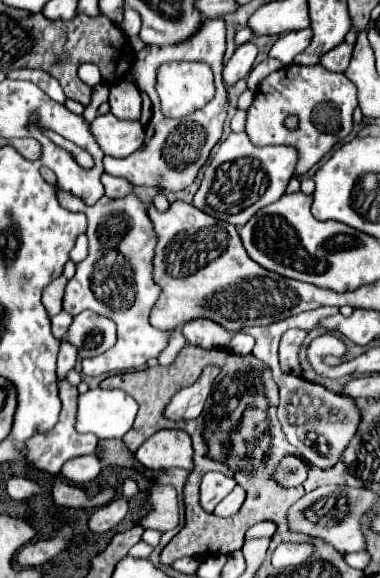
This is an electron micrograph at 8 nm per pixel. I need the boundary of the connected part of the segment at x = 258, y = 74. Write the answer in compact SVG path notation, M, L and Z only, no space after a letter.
M263 60L261 64L257 64L251 72L249 72L249 76L247 76L247 88L249 90L257 90L257 86L259 86L259 82L265 78L265 76L269 76L271 72L275 72L275 70L279 70L279 68L283 68L283 64L279 62L279 60Z

